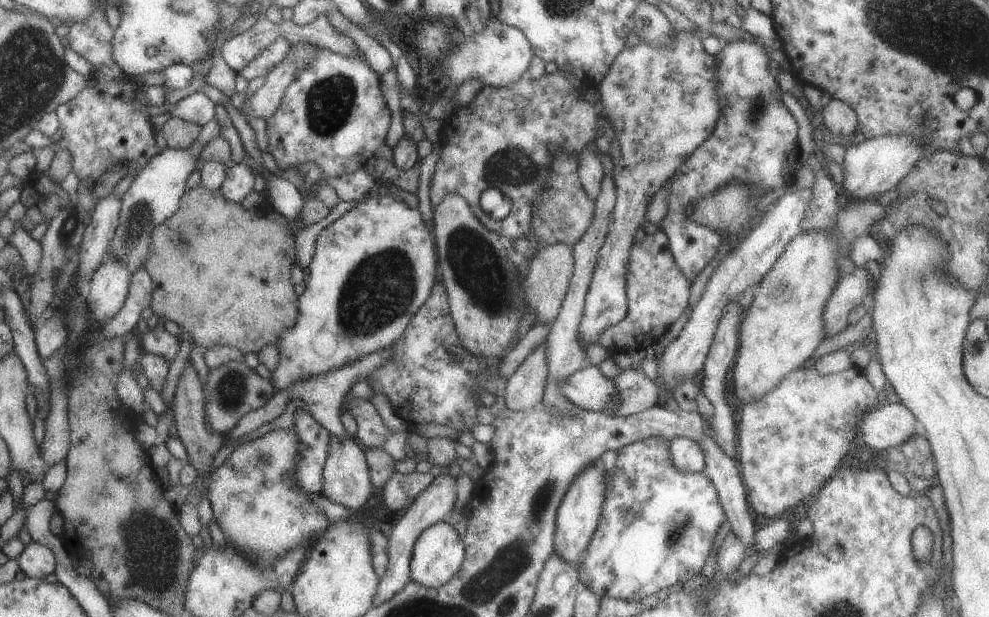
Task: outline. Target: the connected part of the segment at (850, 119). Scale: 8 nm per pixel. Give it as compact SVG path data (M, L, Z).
M831 99L818 110L823 117L823 127L825 126L833 136L847 136L856 132L856 114L845 102Z

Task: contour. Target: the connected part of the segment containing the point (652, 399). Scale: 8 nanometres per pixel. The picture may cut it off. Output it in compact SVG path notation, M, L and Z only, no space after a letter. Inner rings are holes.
M641 368L620 372L612 380L621 386L622 397L616 409L607 414L610 417L626 417L638 413L653 407L658 400L659 390Z

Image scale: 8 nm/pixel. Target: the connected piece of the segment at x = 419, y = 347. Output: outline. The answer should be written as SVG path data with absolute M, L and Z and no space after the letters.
M439 281L431 287L429 296L411 317L409 324L389 350L388 361L373 369L365 380L365 384L369 385L375 393L380 392L383 396L387 396L392 412L403 419L406 424L407 422L409 424L435 422L435 424L443 424L443 426L460 430L463 433L470 430L472 424L477 422L475 402L472 398L472 395L477 396L476 385L480 385L496 397L501 396L506 383L498 376L496 361L473 356L458 343L455 327L449 316L446 290Z

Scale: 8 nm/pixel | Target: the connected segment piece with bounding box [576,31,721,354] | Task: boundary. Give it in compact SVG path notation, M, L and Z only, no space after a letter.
M693 31L686 35L677 35L672 38L672 41L668 45L663 45L660 47L649 46L646 42L639 41L635 45L630 47L623 47L613 58L612 63L609 65L607 72L603 75L603 78L597 83L595 90L598 93L598 97L601 103L600 116L605 118L613 129L613 144L615 152L607 151L606 154L612 155L612 168L611 178L613 179L616 192L616 201L614 207L612 208L609 220L608 220L608 232L605 235L603 244L599 247L596 261L591 271L590 281L584 296L581 318L579 319L577 325L576 339L578 340L579 348L581 352L585 354L585 348L588 346L593 346L597 344L598 336L606 328L617 324L626 313L627 303L626 303L626 274L628 271L628 258L630 257L630 250L632 244L635 242L637 237L640 235L641 223L645 220L646 208L648 207L648 202L650 198L665 185L671 177L677 174L678 168L682 165L682 162L689 158L690 154L709 136L713 133L715 123L721 114L721 104L718 101L718 96L716 93L716 60L714 55L709 55L703 51L701 45L701 40L703 35L698 31Z

